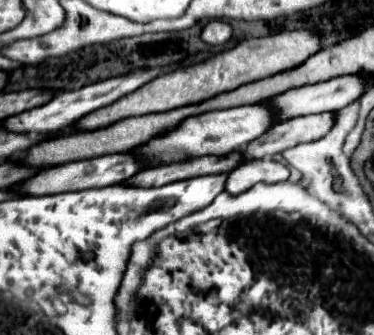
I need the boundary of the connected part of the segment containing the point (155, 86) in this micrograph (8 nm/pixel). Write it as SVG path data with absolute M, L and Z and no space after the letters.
M294 29L294 31L280 31L280 33L268 35L268 37L244 39L234 49L212 55L210 59L206 59L198 65L192 65L192 67L186 67L186 69L180 69L180 71L174 71L168 75L160 75L158 79L154 79L148 85L140 87L138 91L118 99L116 103L88 113L86 117L82 117L76 123L76 127L80 131L92 131L92 129L100 129L110 123L116 123L124 117L168 111L168 109L176 109L182 105L200 103L200 101L210 99L222 91L230 91L230 89L236 89L244 83L258 81L258 79L264 79L264 77L274 75L278 71L292 69L292 67L300 65L306 57L314 55L320 47L322 47L322 33L318 29Z

